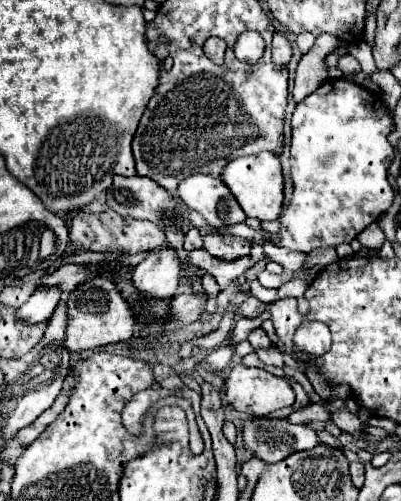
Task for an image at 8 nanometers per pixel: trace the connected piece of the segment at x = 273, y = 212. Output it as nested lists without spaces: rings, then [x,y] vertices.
[[[262,151],[252,157],[232,159],[222,171],[222,181],[232,191],[232,195],[242,205],[242,211],[248,217],[256,217],[260,221],[278,219],[284,195],[282,195],[282,167],[280,167],[280,159],[274,153]]]

